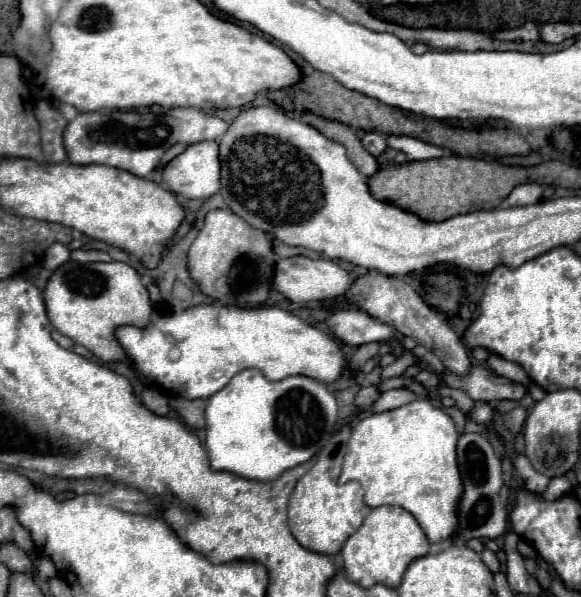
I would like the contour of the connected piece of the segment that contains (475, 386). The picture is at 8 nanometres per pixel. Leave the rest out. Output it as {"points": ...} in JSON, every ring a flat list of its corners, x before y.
{"points":[[473,367,471,373,465,377,449,373,447,377,443,377,443,383,467,391,473,401,487,401,487,403,501,399,521,401,523,395,527,393,527,385,499,377,485,367]]}

